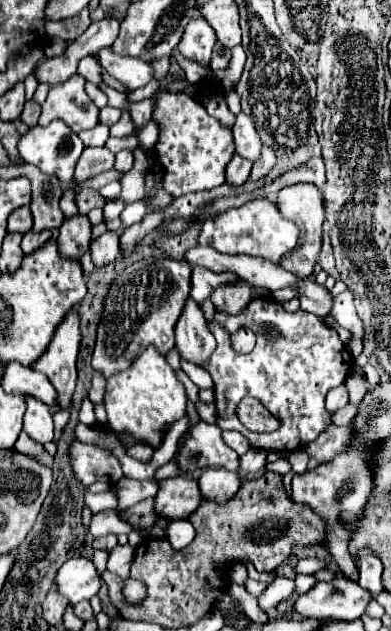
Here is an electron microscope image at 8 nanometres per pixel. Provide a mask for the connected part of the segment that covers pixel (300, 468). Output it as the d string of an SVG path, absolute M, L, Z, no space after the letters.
M296 449L296 451L288 453L288 457L286 457L286 459L290 461L290 465L292 465L292 471L300 475L300 473L304 473L304 471L306 471L310 455L308 455L304 449Z

